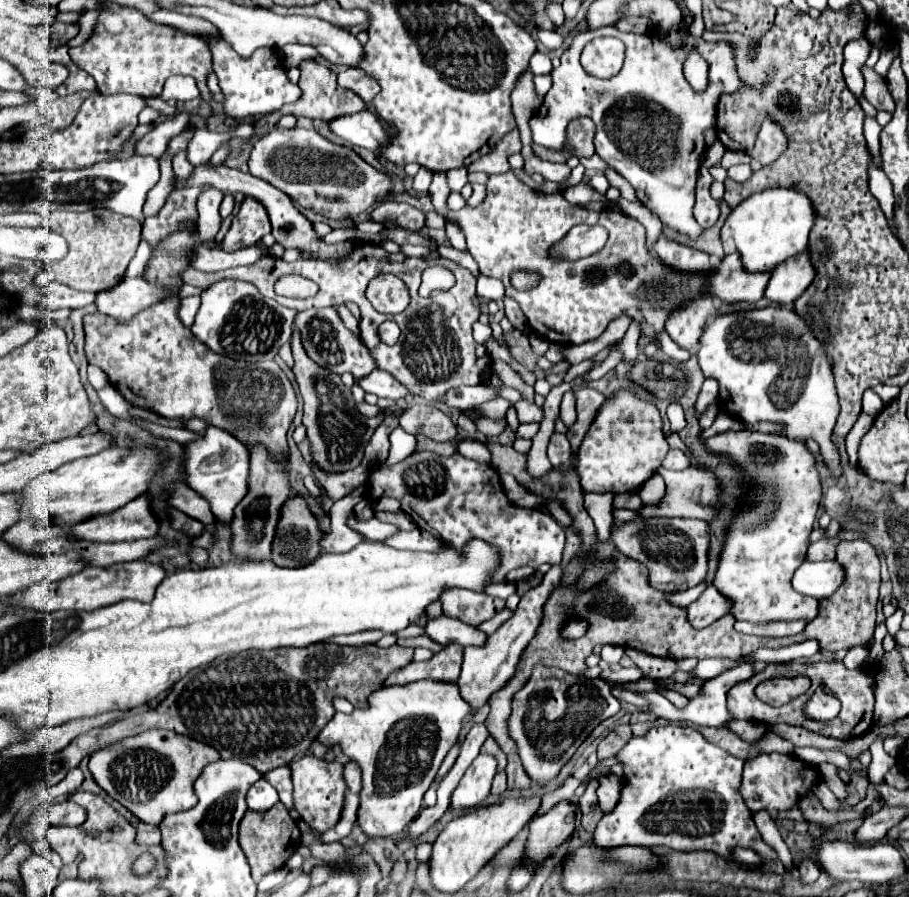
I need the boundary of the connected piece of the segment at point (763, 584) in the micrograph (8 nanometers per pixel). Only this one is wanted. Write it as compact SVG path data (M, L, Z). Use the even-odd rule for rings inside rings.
M726 431L706 439L706 443L712 451L732 457L746 475L762 485L756 497L750 499L758 505L746 509L750 513L740 513L728 529L714 587L734 601L732 615L740 621L810 621L818 613L818 599L796 593L790 579L804 563L808 535L816 521L822 495L812 453L798 441L760 431Z

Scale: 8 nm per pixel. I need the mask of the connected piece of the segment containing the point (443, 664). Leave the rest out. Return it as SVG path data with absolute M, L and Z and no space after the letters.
M448 645L440 653L436 653L426 663L410 663L406 669L392 673L386 679L386 685L406 685L418 679L436 679L436 681L456 681L462 665L462 645Z

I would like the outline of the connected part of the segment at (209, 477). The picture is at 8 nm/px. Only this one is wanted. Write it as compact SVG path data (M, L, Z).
M208 427L206 431L200 433L200 439L188 443L188 459L186 459L188 485L210 501L216 519L230 521L234 507L246 497L248 467L250 467L248 447L220 427Z

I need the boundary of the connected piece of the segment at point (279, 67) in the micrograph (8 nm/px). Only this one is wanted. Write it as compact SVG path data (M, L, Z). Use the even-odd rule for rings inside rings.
M202 35L212 53L214 61L214 73L220 79L220 87L224 93L224 109L230 117L248 117L248 115L266 115L272 111L278 111L284 103L292 103L302 93L296 85L292 85L286 77L286 69L282 63L282 57L276 49L260 47L250 57L240 57L230 45L224 41L224 37L212 37Z

